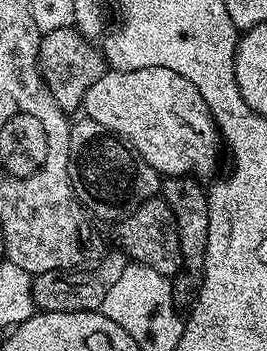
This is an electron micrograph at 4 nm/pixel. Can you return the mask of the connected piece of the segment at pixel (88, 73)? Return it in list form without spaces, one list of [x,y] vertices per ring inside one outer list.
[[[74,27],[42,34],[42,42],[38,48],[38,70],[52,99],[63,111],[71,111],[70,109],[74,108],[77,110],[88,87],[92,87],[96,79],[100,79],[108,72],[106,58],[103,57],[101,48],[90,41],[93,40],[87,34],[78,32]]]

